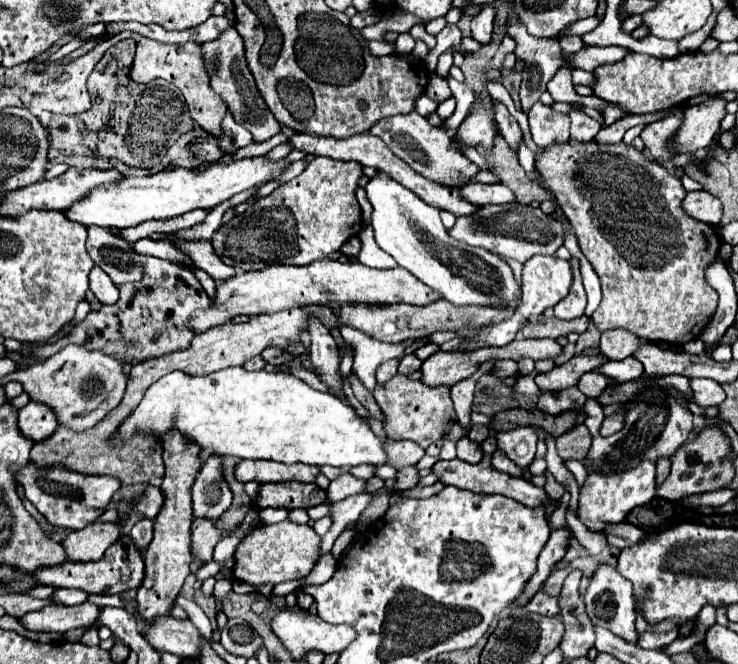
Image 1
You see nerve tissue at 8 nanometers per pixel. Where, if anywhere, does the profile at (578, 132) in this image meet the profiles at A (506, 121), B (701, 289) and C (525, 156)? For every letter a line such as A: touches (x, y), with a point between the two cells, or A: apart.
A: apart
B: touches (581, 142)
C: apart

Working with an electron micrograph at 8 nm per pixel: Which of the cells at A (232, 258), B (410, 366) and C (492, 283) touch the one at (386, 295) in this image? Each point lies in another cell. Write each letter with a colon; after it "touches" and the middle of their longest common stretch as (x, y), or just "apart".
A: touches (283, 264)
B: apart
C: touches (420, 280)

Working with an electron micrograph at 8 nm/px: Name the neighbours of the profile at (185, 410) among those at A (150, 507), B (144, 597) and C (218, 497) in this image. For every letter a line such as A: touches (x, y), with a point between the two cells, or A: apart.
A: apart
B: touches (185, 437)
C: touches (215, 453)

